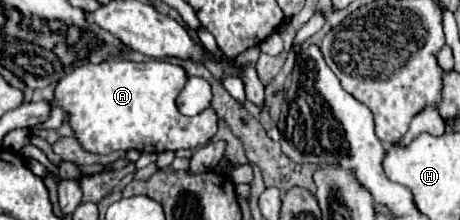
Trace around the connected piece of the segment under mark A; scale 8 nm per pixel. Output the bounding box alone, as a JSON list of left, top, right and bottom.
[55,58,217,152]

